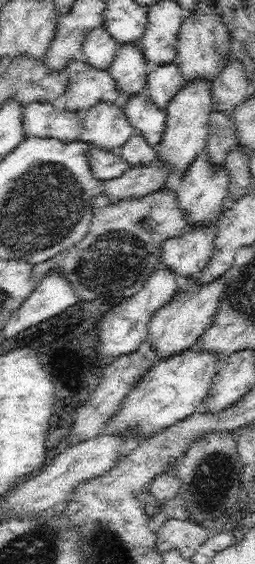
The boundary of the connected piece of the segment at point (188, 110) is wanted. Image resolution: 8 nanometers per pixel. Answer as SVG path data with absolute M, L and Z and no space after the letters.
M190 80L176 92L174 98L168 102L166 130L162 142L157 148L157 159L167 162L173 166L172 178L166 188L174 185L182 174L188 170L188 166L198 159L203 153L207 153L207 142L209 135L209 118L213 110L213 98L211 81Z

